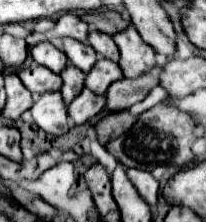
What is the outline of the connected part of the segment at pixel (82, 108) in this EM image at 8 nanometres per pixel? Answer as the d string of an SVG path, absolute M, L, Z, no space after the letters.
M84 89L70 105L68 105L68 113L72 117L72 121L76 125L84 125L86 121L90 121L92 117L96 117L106 105L106 97L104 95L96 95L90 89Z

